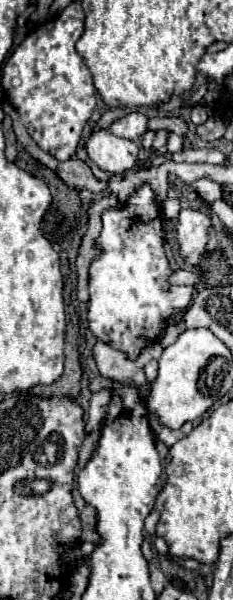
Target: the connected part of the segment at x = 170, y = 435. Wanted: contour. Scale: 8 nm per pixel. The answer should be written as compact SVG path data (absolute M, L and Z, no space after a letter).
M151 413L151 415L149 415L149 423L151 423L153 431L157 433L159 441L161 441L161 443L165 443L167 447L173 447L177 441L181 441L183 437L187 437L187 435L193 431L193 423L185 423L181 429L173 431L173 429L165 427L165 425L159 421L159 417L157 417L155 413Z

